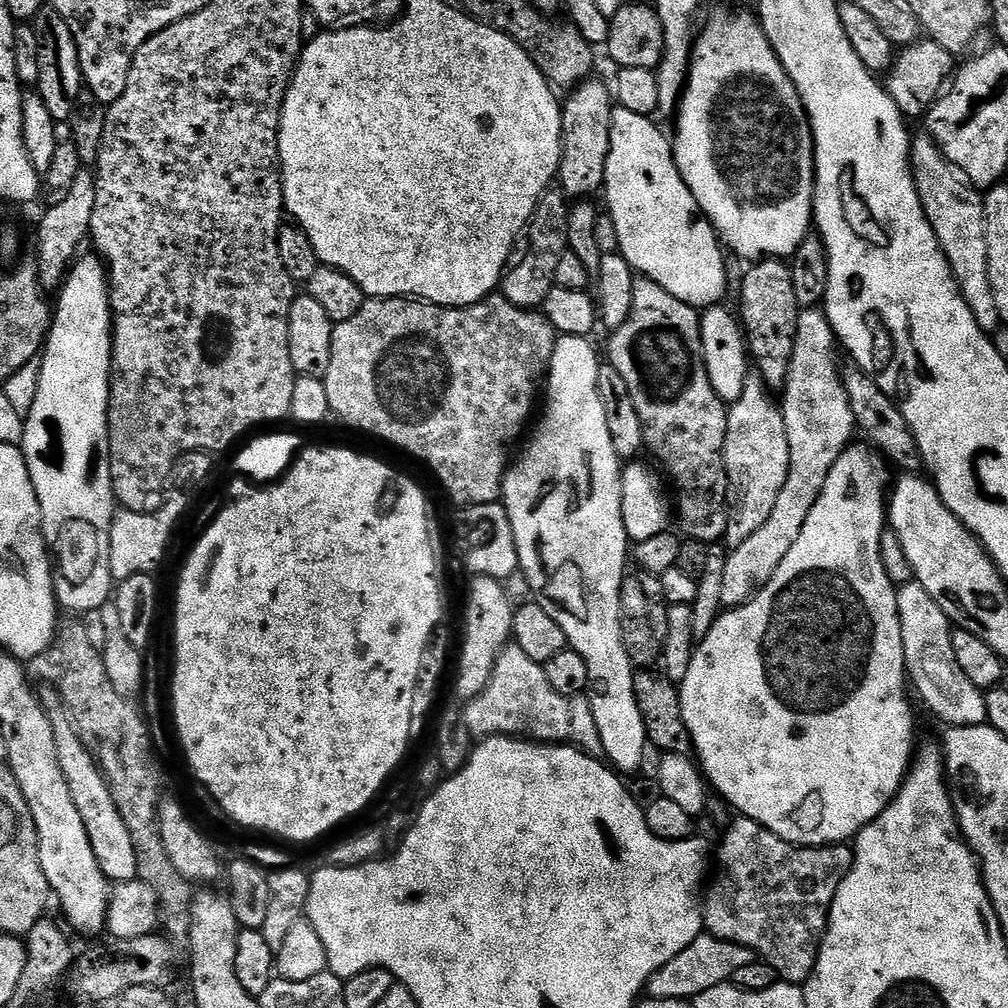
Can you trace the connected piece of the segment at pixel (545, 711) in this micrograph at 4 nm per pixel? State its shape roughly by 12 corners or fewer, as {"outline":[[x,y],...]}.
{"outline":[[515,642],[463,705],[474,738],[572,738],[569,697]]}

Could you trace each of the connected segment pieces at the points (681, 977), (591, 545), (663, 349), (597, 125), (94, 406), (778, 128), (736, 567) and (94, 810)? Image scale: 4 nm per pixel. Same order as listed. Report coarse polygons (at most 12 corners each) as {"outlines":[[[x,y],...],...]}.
{"outlines":[[[702,934],[648,980],[647,995],[691,1001],[758,957]],[[557,339],[504,473],[519,571],[590,670],[617,773],[649,742],[602,360]],[[637,275],[608,340],[679,531],[728,525],[700,312]],[[597,78],[562,104],[559,187],[604,186],[614,92]],[[99,255],[54,300],[22,447],[56,602],[114,592],[112,303]],[[755,15],[692,48],[672,153],[721,245],[791,258],[816,143]],[[819,307],[782,389],[790,470],[762,530],[727,553],[725,609],[798,542],[856,419]],[[49,686],[62,774],[110,882],[137,879],[134,841],[96,759]]]}

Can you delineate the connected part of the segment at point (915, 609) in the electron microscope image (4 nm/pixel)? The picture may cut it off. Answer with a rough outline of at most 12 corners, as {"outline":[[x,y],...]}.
{"outline":[[921,584],[899,585],[904,666],[948,728],[986,721],[954,659],[953,625]]}

